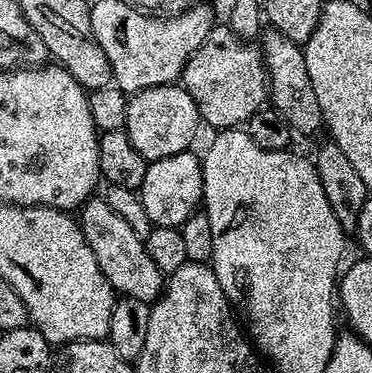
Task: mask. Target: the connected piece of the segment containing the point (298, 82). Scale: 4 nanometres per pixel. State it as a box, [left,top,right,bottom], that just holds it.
[261,29,324,135]

